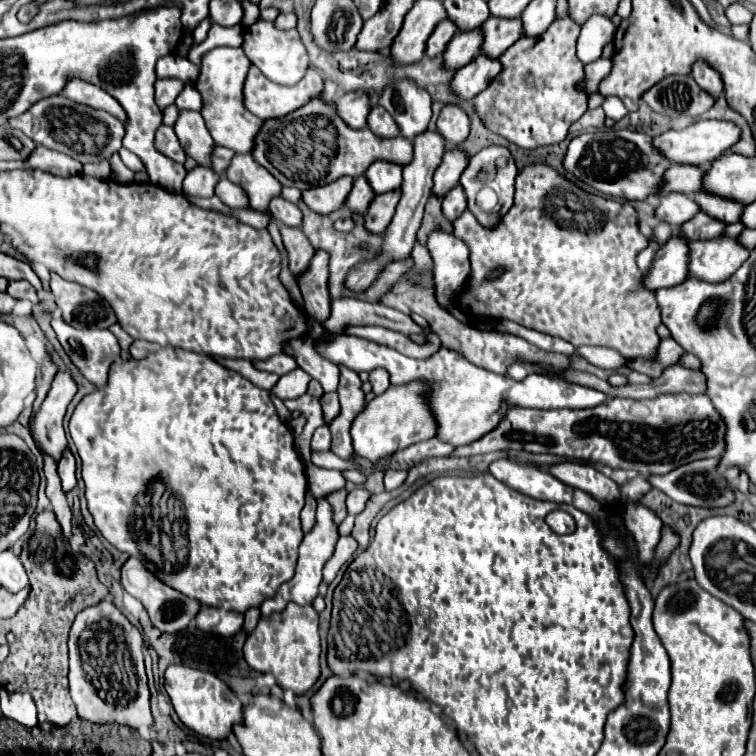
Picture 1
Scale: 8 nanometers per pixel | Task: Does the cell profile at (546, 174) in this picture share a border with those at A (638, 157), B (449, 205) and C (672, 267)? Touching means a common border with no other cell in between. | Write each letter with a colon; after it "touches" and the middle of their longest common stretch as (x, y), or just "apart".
A: touches (616, 198)
B: touches (459, 215)
C: touches (644, 287)

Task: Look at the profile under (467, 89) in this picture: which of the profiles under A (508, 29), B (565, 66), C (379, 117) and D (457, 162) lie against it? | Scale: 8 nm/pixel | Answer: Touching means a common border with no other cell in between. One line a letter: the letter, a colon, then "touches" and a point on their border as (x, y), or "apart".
A: touches (487, 56)
B: touches (491, 80)
C: apart
D: apart

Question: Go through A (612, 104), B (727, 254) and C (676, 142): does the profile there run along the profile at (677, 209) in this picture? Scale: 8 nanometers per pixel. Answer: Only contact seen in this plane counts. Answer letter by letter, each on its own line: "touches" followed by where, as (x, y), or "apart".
A: apart
B: apart
C: apart

